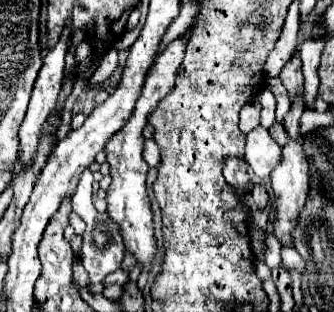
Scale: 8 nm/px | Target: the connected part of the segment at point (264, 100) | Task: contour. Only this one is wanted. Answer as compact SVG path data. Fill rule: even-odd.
M265 87L257 94L257 99L262 106L260 125L263 125L263 127L267 127L267 129L269 129L269 127L275 123L275 97L273 93L271 93L271 91Z

